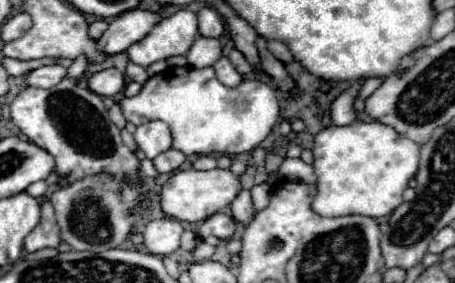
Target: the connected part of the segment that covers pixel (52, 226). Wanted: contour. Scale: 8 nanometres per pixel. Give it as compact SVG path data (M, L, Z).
M49 200L41 202L41 222L27 234L25 238L25 250L37 252L43 248L57 248L61 242L57 220L53 214L53 204Z

